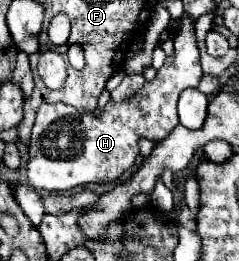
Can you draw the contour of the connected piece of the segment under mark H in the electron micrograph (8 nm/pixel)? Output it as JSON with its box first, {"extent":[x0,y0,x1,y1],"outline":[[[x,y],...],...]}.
{"extent":[26,16,202,192],"outline":[[[184,16],[180,32],[174,36],[174,54],[166,58],[156,78],[152,82],[144,82],[144,86],[128,100],[124,102],[110,100],[100,114],[80,112],[68,104],[42,104],[38,108],[36,122],[32,128],[32,138],[30,138],[30,160],[26,168],[30,186],[34,186],[36,190],[46,190],[46,192],[66,192],[84,184],[118,182],[122,174],[134,166],[140,154],[140,144],[138,144],[140,138],[162,142],[178,126],[178,112],[176,112],[178,96],[186,88],[196,88],[200,78],[202,78],[202,68],[200,68],[200,52],[198,52],[196,36],[194,36],[194,22],[188,16]]]}

